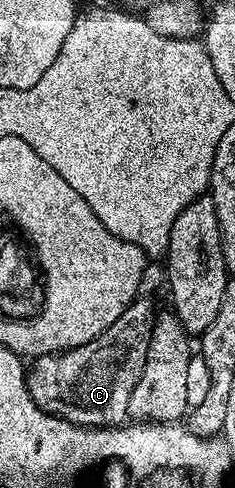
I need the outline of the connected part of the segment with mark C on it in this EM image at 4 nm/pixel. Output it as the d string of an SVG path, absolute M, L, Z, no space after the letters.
M144 296L138 297L95 340L87 340L87 344L79 344L70 350L62 350L59 354L38 354L28 363L25 384L31 392L31 400L43 408L43 412L54 414L56 418L67 420L76 426L120 426L129 418L131 392L135 392L135 384L139 384L139 376L143 376L143 364L147 364L147 348L153 331L155 309Z

